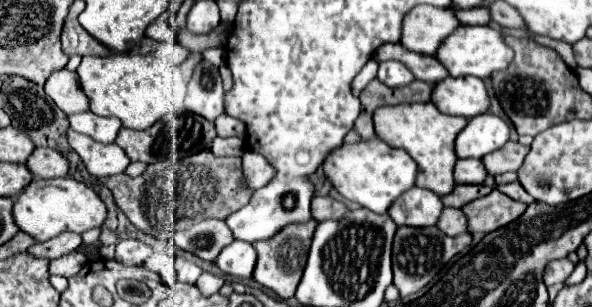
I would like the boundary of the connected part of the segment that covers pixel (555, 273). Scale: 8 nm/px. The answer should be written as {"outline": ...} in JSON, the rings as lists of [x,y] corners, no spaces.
{"outline":[[[568,258],[552,260],[544,270],[544,284],[552,286],[552,284],[558,284],[558,282],[564,282],[572,274],[572,270],[574,270],[574,264]]]}

